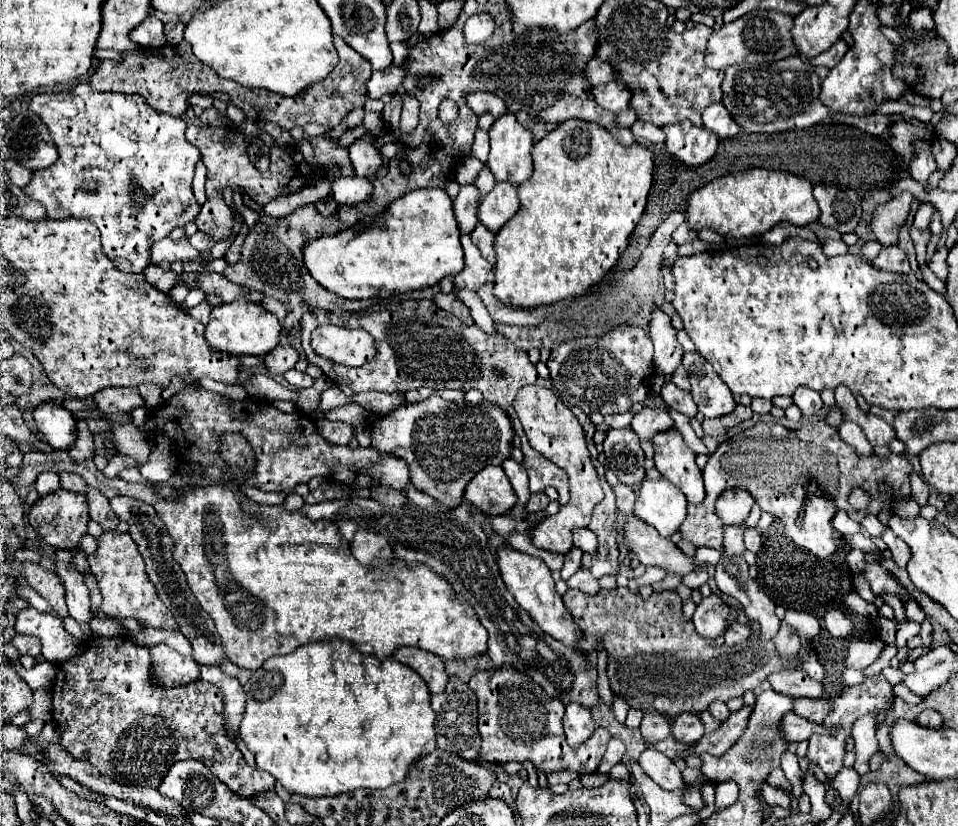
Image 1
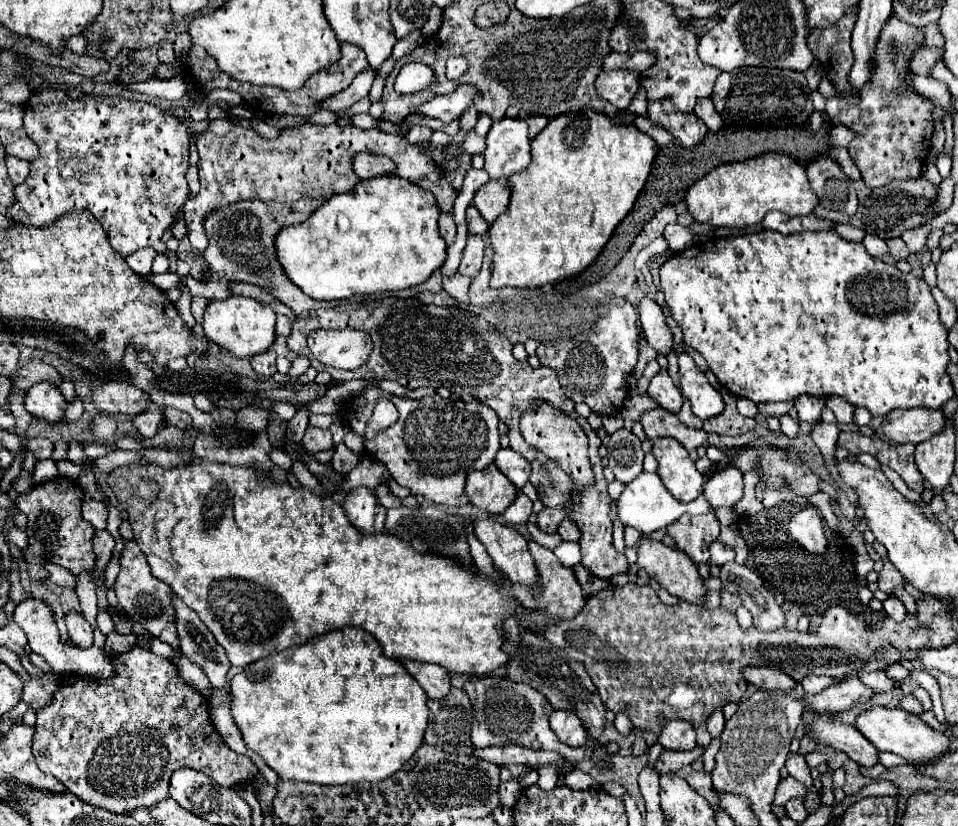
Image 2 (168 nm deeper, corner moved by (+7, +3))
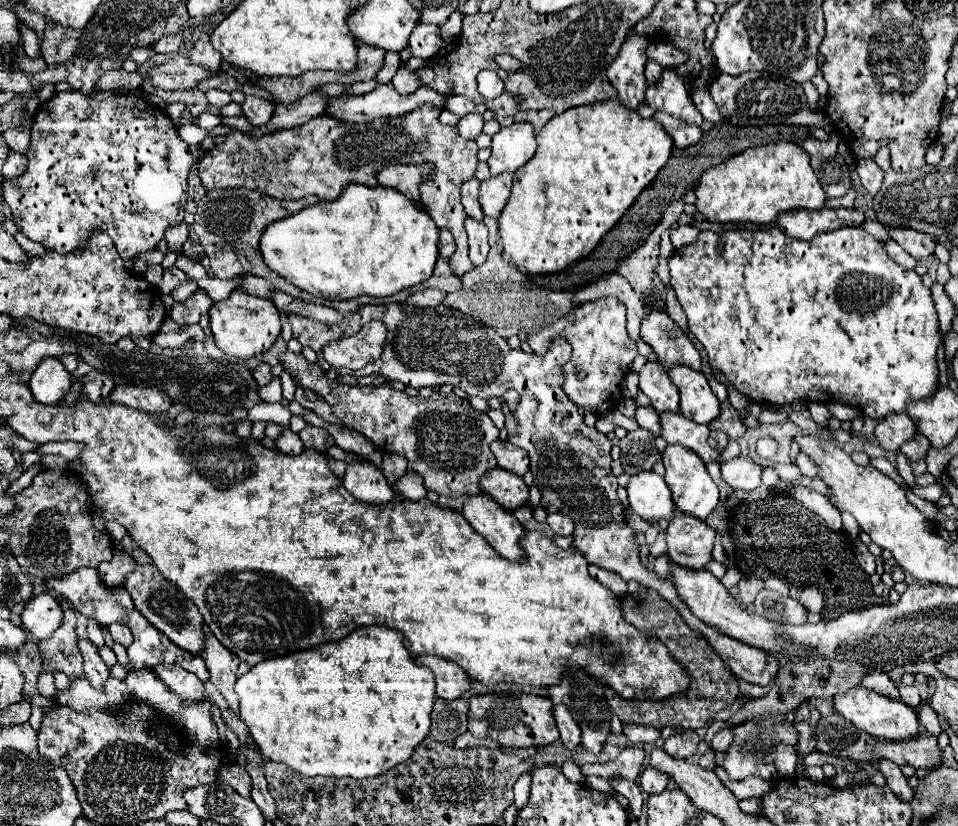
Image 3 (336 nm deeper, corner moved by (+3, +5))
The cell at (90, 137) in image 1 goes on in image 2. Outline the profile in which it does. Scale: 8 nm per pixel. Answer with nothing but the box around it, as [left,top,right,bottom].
[8,88,190,258]

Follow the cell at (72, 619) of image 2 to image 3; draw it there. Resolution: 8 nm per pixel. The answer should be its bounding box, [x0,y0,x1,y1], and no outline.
[78,638,108,690]

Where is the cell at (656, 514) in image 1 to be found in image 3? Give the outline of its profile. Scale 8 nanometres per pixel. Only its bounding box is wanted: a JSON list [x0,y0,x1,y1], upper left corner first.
[628,472,676,522]

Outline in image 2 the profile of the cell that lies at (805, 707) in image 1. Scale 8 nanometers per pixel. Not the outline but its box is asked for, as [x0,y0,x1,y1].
[806,676,876,714]

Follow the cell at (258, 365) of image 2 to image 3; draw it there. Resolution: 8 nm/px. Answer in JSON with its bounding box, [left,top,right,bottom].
[252,362,272,386]

